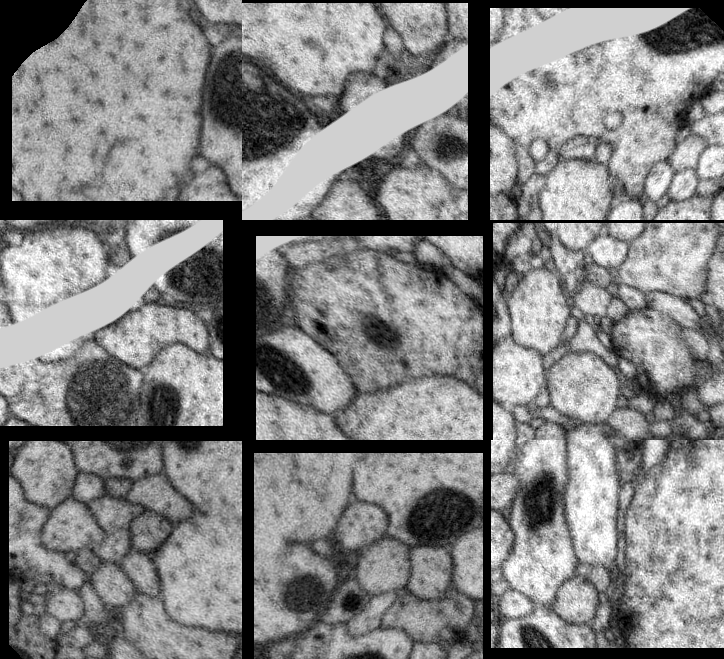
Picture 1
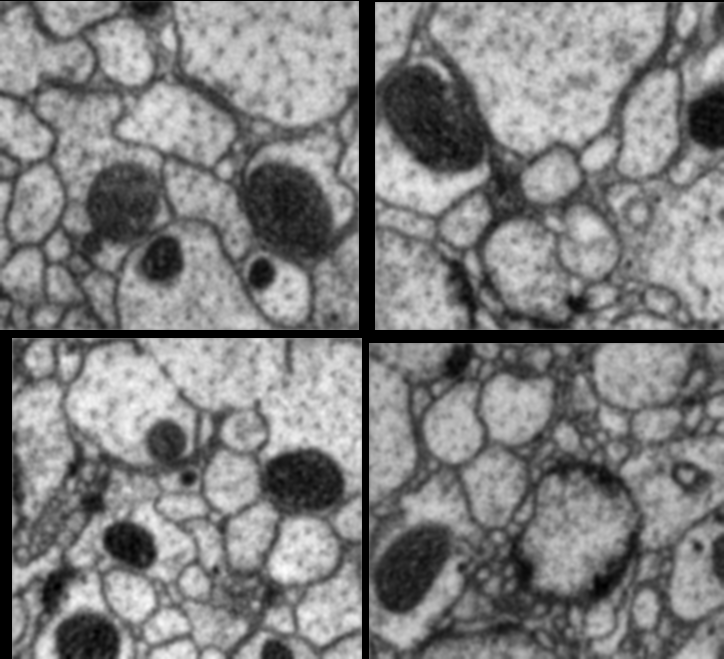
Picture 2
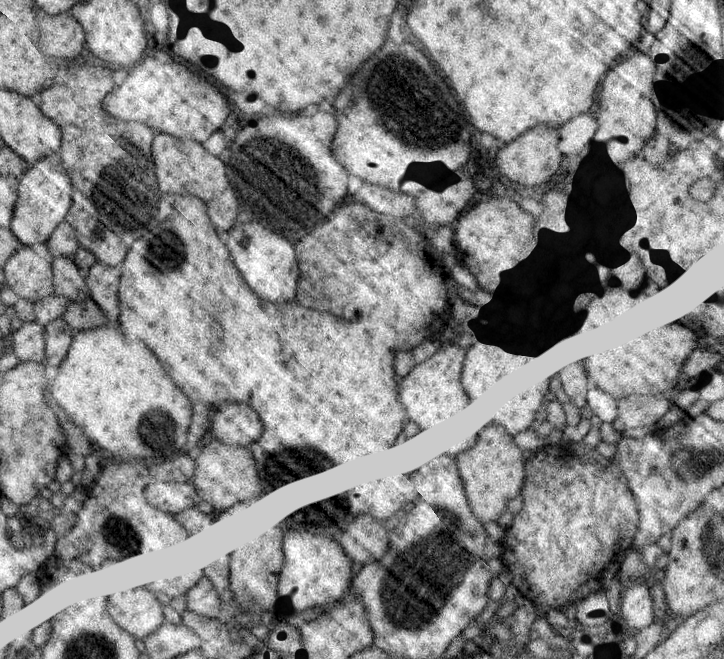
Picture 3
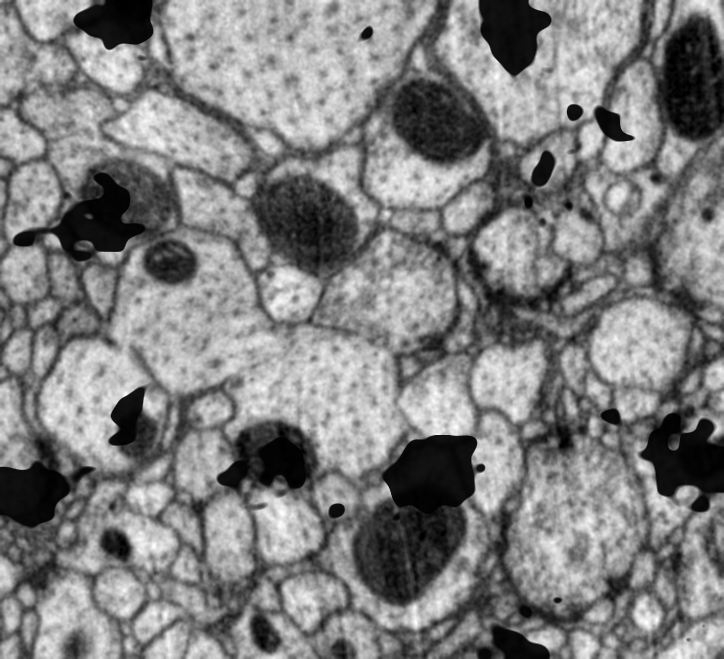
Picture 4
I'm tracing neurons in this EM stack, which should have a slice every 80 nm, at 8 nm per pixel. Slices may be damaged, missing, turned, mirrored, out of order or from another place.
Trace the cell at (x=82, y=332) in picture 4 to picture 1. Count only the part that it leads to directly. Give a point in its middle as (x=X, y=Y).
(x=150, y=530)

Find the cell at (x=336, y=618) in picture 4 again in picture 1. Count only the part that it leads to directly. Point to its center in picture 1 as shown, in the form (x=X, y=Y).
(x=576, y=601)

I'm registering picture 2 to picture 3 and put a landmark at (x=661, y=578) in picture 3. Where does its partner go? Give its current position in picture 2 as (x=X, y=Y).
(x=670, y=587)

